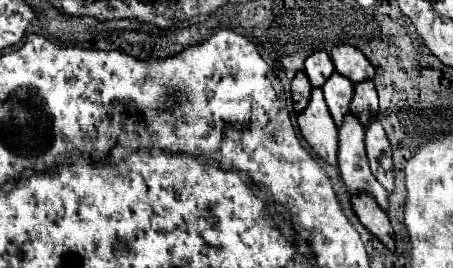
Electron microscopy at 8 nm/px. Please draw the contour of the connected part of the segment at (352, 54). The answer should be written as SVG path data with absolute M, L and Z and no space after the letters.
M340 44L336 48L332 48L330 58L336 66L336 72L340 72L342 76L350 78L352 82L360 82L360 80L370 80L374 76L374 66L368 62L368 58L356 50L354 46L346 46Z

